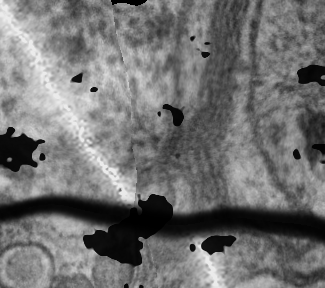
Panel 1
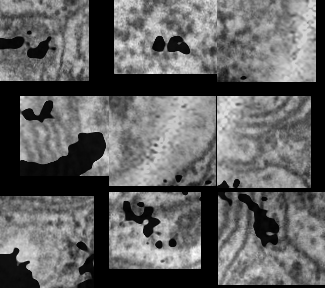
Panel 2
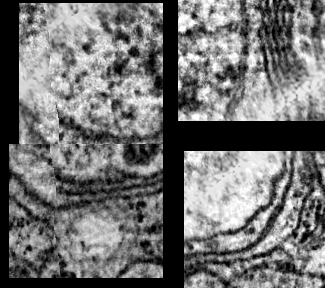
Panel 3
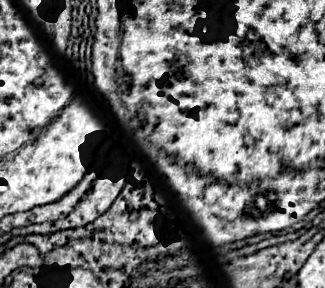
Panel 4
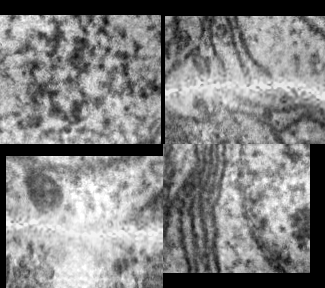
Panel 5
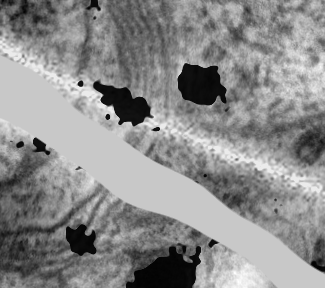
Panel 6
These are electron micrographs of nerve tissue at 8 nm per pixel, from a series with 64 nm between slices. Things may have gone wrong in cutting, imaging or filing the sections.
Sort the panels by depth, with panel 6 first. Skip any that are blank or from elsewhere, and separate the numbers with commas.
6, 2, 1, 5, 3, 4

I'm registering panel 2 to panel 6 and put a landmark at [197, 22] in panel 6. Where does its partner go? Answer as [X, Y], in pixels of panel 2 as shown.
[108, 115]

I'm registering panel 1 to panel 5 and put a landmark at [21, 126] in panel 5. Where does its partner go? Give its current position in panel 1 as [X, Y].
[6, 109]

